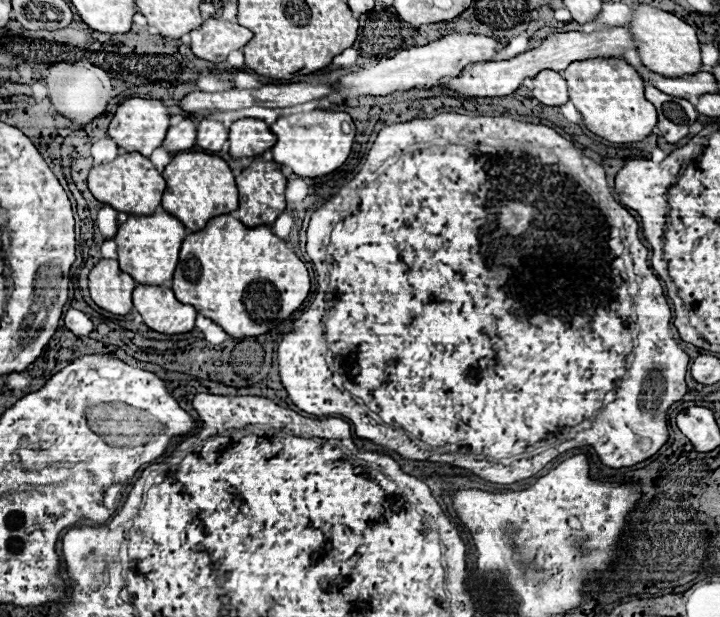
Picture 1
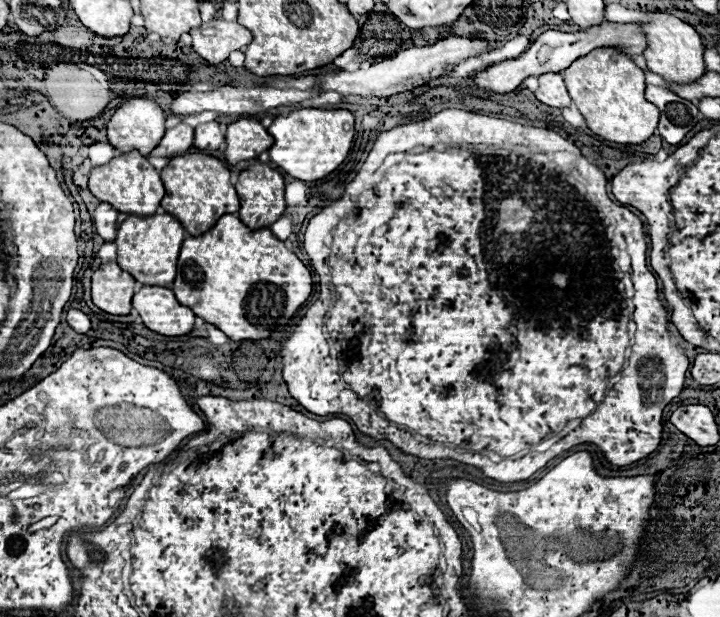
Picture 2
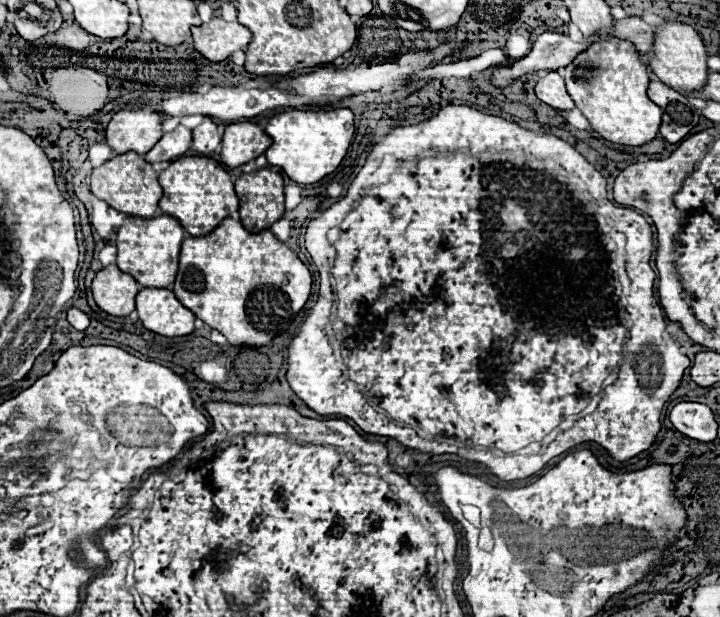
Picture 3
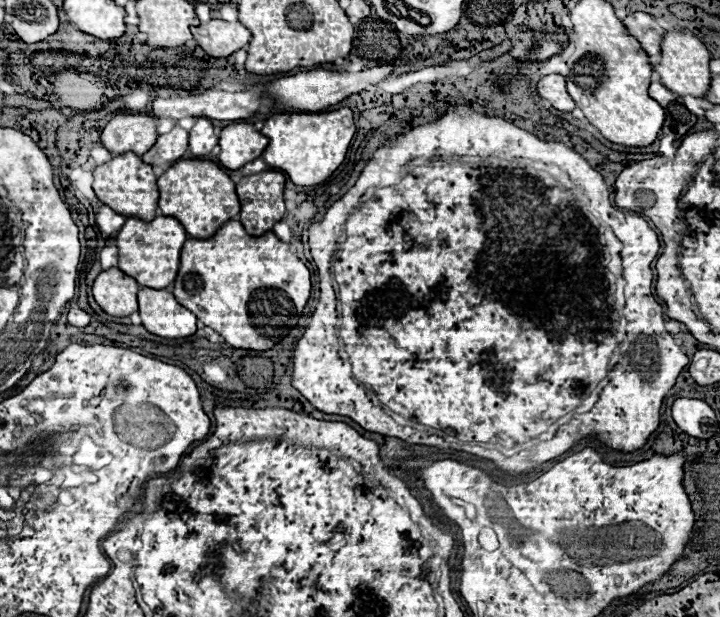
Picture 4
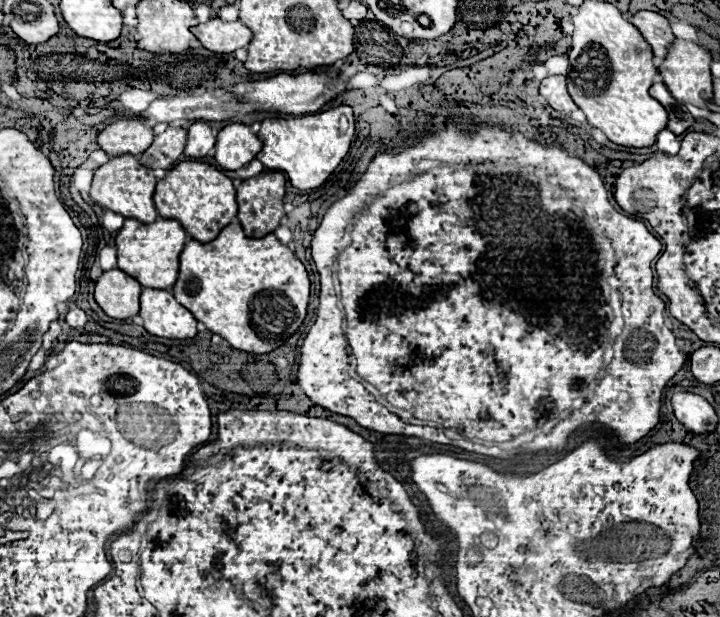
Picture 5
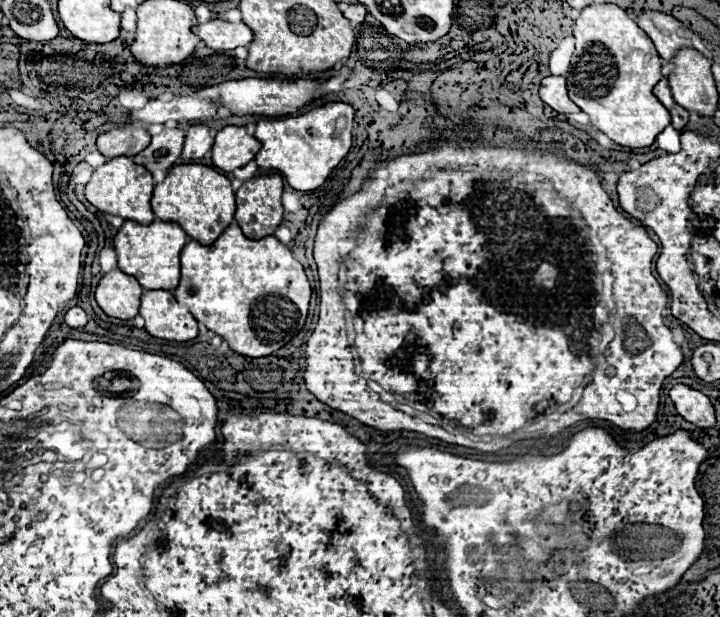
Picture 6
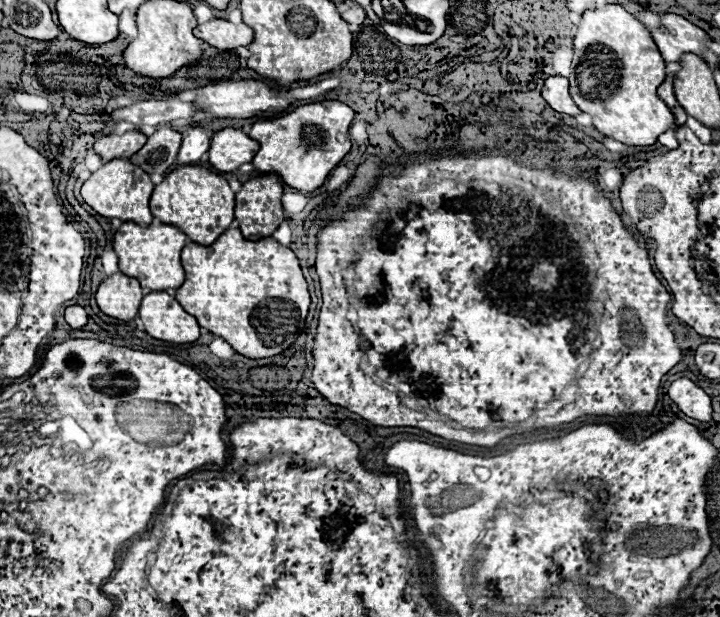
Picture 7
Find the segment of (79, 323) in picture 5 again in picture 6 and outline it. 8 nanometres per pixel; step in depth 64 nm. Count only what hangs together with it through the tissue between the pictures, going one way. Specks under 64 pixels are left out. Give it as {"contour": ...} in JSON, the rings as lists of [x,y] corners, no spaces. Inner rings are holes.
{"contour":[[[74,306],[74,308],[70,308],[70,310],[66,312],[64,320],[66,320],[66,324],[68,324],[68,326],[72,326],[72,328],[82,328],[82,326],[86,326],[88,316],[86,316],[86,312],[84,312],[82,308]]]}

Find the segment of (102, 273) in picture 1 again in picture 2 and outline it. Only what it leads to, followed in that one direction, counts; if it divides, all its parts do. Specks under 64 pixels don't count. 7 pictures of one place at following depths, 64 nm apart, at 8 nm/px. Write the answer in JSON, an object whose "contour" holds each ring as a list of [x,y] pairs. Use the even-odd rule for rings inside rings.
{"contour":[[[116,262],[102,264],[92,274],[92,300],[100,310],[108,314],[130,314],[134,290],[136,280],[128,272],[122,272]]]}

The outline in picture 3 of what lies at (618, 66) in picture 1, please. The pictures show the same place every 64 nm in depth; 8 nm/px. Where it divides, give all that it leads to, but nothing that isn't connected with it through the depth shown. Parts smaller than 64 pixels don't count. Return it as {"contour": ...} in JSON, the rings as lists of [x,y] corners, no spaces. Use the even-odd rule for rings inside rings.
{"contour":[[[608,38],[592,42],[566,66],[566,88],[592,128],[606,140],[624,146],[644,146],[658,136],[662,108],[646,98],[648,66],[640,62],[636,46],[628,40]]]}

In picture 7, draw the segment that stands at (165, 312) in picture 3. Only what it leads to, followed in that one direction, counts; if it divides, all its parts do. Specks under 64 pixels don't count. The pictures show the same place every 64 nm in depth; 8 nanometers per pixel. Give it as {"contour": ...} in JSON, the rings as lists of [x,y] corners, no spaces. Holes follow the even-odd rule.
{"contour":[[[148,292],[140,306],[140,318],[156,340],[188,344],[200,336],[198,322],[168,292]]]}

